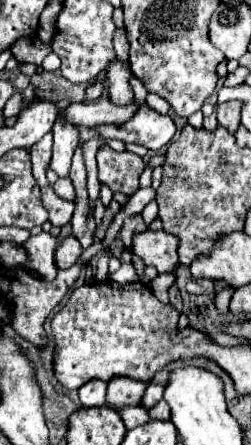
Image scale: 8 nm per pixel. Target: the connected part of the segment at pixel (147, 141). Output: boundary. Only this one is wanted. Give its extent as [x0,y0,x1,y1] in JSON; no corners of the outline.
[93,77,175,151]

